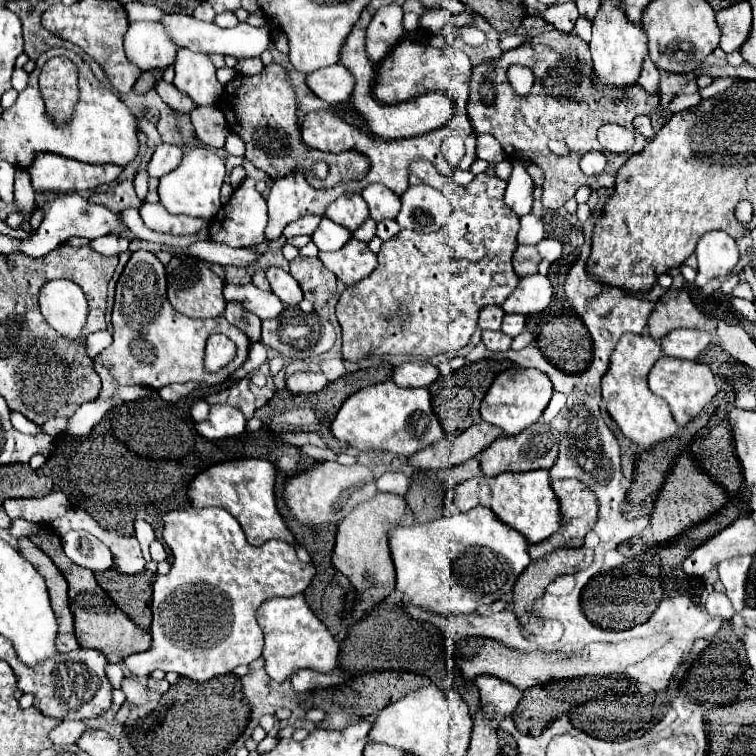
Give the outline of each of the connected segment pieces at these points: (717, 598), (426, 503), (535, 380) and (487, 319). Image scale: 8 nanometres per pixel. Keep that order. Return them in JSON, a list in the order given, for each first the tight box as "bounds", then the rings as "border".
[{"bounds":[706,591,734,619],"border":[[[716,591],[710,593],[706,609],[708,609],[708,613],[712,613],[712,615],[716,615],[720,619],[730,619],[734,615],[730,599],[724,593],[716,593]]]},{"bounds":[404,459,480,523],"border":[[[478,459],[466,461],[458,467],[444,471],[414,471],[410,477],[410,489],[404,495],[416,523],[428,523],[444,515],[446,495],[466,479],[480,475]]]},{"bounds":[480,367,552,435],"border":[[[510,367],[506,371],[498,373],[496,379],[492,381],[492,385],[480,405],[480,415],[486,423],[500,427],[506,435],[518,435],[538,421],[538,417],[546,409],[550,397],[552,397],[552,383],[546,373],[542,373],[538,369]]]},{"bounds":[480,305,504,329],"border":[[[488,305],[480,311],[480,329],[500,329],[500,323],[502,323],[502,317],[504,317],[504,309],[498,307],[498,305]]]}]

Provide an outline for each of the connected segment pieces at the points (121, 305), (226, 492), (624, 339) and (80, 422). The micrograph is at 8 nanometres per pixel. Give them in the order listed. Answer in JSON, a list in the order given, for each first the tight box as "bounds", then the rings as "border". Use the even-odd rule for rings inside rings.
[{"bounds":[102,251,250,389],"border":[[[134,251],[116,283],[116,301],[112,309],[114,341],[102,351],[102,365],[110,369],[120,385],[144,385],[160,389],[170,383],[202,381],[206,387],[214,387],[226,381],[226,377],[238,369],[246,357],[250,341],[224,317],[216,319],[190,319],[178,313],[166,297],[166,271],[164,265],[150,251]],[[212,333],[228,335],[236,343],[236,357],[216,373],[204,369],[204,347]]]},{"bounds":[190,459,294,545],"border":[[[232,459],[222,465],[210,465],[206,473],[198,473],[198,477],[190,483],[190,503],[192,507],[222,507],[230,515],[236,517],[250,545],[262,545],[270,539],[288,541],[294,545],[294,537],[284,525],[276,501],[274,501],[274,465],[266,459]]]},{"bounds":[602,333,678,449],"border":[[[624,333],[610,357],[610,369],[602,379],[602,399],[608,407],[610,417],[620,427],[624,437],[642,449],[648,449],[658,441],[670,439],[678,431],[678,425],[666,401],[654,395],[646,383],[646,375],[660,355],[660,345],[650,335]]]},{"bounds":[64,399,114,437],"border":[[[94,399],[90,403],[84,403],[76,413],[74,417],[70,417],[70,423],[68,427],[64,429],[64,433],[68,435],[74,435],[74,437],[84,437],[92,431],[92,427],[96,423],[100,423],[100,419],[112,409],[114,405],[114,399]]]}]

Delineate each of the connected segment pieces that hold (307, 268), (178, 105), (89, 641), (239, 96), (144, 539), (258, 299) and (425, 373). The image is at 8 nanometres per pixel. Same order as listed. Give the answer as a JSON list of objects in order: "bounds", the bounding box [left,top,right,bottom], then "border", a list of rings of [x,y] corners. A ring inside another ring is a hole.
[{"bounds":[290,257,336,309],"border":[[[302,257],[290,261],[290,275],[298,281],[300,289],[304,291],[304,299],[308,299],[314,309],[322,309],[326,301],[336,291],[336,277],[322,265],[318,257]]]},{"bounds":[156,79,196,115],"border":[[[158,79],[156,81],[156,87],[158,95],[162,97],[162,101],[174,111],[174,113],[180,113],[180,115],[188,115],[196,105],[190,101],[190,97],[186,97],[186,93],[182,93],[180,89],[176,89],[174,83],[166,83],[164,79]]]},{"bounds":[30,523,150,663],"border":[[[38,523],[38,533],[30,535],[30,541],[44,551],[54,565],[62,571],[66,583],[68,583],[68,601],[70,601],[70,611],[74,615],[74,633],[80,643],[80,647],[86,649],[98,649],[106,655],[110,663],[120,663],[124,657],[132,653],[140,653],[144,649],[150,649],[150,633],[142,631],[138,625],[134,625],[126,613],[122,613],[114,601],[108,597],[108,593],[96,583],[94,573],[90,569],[84,569],[80,565],[74,565],[62,551],[62,541],[60,537],[52,531],[50,523]]]},{"bounds":[218,65,370,189],"border":[[[266,65],[264,71],[258,75],[250,75],[250,77],[236,75],[234,79],[230,79],[224,85],[222,101],[218,101],[218,107],[228,121],[228,129],[244,141],[246,145],[244,157],[272,179],[294,173],[296,169],[306,169],[304,171],[306,179],[314,189],[330,189],[346,181],[356,181],[364,177],[370,169],[368,157],[358,151],[344,151],[334,155],[334,153],[312,151],[306,145],[302,145],[302,137],[296,121],[296,107],[298,107],[296,93],[286,71],[280,65]],[[318,161],[328,163],[326,179],[318,179],[312,173],[312,167]]]},{"bounds":[134,521,156,555],"border":[[[136,521],[136,523],[134,523],[134,537],[138,539],[138,543],[140,543],[144,555],[148,553],[148,545],[156,539],[156,537],[154,537],[154,531],[152,531],[152,527],[150,527],[150,523],[146,523],[146,521]]]},{"bounds":[224,283,282,319],"border":[[[252,283],[248,285],[226,285],[224,287],[224,299],[238,301],[246,311],[258,315],[260,319],[272,319],[282,313],[282,303],[274,293],[260,291]]]},{"bounds":[392,363,438,387],"border":[[[404,363],[396,367],[392,381],[400,387],[428,387],[432,381],[436,381],[438,369],[430,363]]]}]

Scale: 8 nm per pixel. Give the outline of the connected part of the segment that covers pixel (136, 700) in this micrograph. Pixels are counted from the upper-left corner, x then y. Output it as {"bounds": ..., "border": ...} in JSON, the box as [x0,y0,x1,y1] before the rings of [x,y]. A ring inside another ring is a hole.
{"bounds":[120,675,148,707],"border":[[[126,675],[126,677],[122,679],[120,689],[124,691],[128,703],[132,703],[132,705],[136,705],[136,707],[148,703],[148,689],[138,681],[138,677],[134,677],[134,675]]]}

